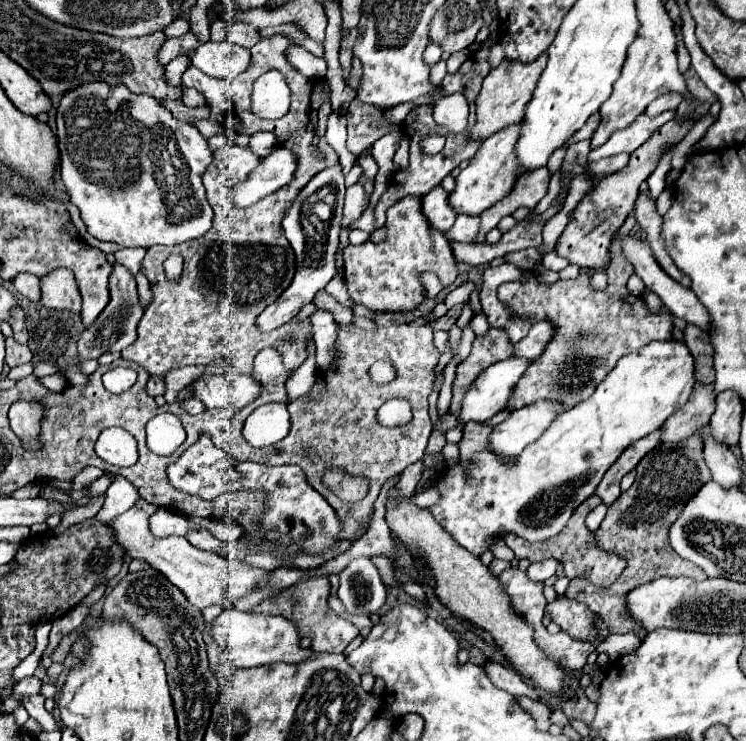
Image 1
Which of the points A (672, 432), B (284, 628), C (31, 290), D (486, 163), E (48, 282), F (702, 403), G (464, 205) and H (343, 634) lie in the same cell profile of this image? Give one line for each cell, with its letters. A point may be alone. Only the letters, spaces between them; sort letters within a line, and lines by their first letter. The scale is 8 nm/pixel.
A F
B
C
D G
E
H

